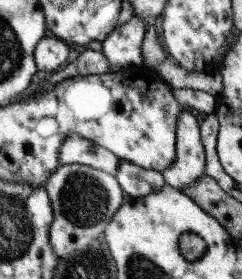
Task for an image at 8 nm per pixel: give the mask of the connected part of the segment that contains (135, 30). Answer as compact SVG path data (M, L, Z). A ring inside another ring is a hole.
M132 16L114 29L101 41L101 54L109 63L108 72L117 72L123 67L140 67L141 43L146 30L145 21Z

